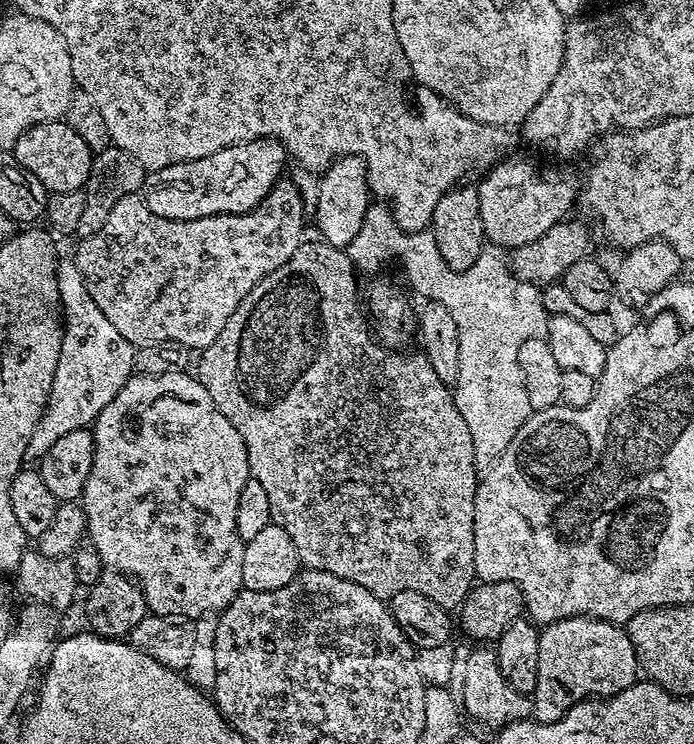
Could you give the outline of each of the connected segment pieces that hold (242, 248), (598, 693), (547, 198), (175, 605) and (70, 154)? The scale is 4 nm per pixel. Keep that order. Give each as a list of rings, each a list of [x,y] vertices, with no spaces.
[[[280,179],[260,205],[249,212],[193,220],[162,218],[162,214],[154,214],[154,210],[147,208],[139,195],[114,202],[114,210],[110,210],[110,218],[106,218],[102,230],[83,237],[74,255],[76,271],[90,298],[94,298],[97,312],[106,314],[114,330],[134,346],[171,342],[185,349],[209,348],[214,338],[222,334],[222,326],[230,322],[230,314],[238,310],[242,298],[246,298],[266,274],[274,274],[278,266],[285,264],[305,239],[304,193],[301,186],[288,179]]]
[[[571,616],[566,620],[555,620],[552,624],[543,625],[540,633],[540,641],[538,642],[538,682],[534,686],[534,690],[530,697],[532,701],[531,719],[537,724],[553,724],[554,722],[558,722],[568,711],[572,709],[572,707],[574,707],[575,704],[580,703],[581,700],[616,696],[622,690],[626,690],[631,684],[637,683],[640,675],[640,663],[636,657],[636,651],[630,642],[627,631],[625,631],[621,625],[611,624],[605,620],[592,620],[589,616]]]
[[[505,158],[488,170],[484,180],[478,184],[478,206],[482,214],[484,239],[489,245],[511,250],[534,242],[550,230],[550,226],[560,223],[578,200],[578,192],[564,180],[551,180],[543,176],[532,164],[524,160]]]
[[[181,370],[163,372],[161,376],[133,374],[129,380],[106,402],[106,406],[96,416],[90,431],[94,438],[94,462],[90,466],[90,478],[86,478],[82,507],[86,521],[86,536],[104,563],[105,569],[131,576],[144,591],[149,613],[153,616],[169,618],[204,618],[209,614],[219,614],[227,608],[228,603],[244,588],[242,582],[242,554],[245,541],[238,534],[238,496],[242,486],[250,479],[246,446],[230,426],[230,422],[214,406],[206,386],[200,384],[195,375],[187,376]]]
[[[63,119],[47,120],[44,124],[35,124],[33,128],[27,128],[18,138],[18,142],[14,145],[14,155],[16,161],[30,174],[34,174],[42,186],[47,188],[49,193],[53,192],[78,192],[84,187],[84,183],[88,180],[88,171],[92,165],[93,153],[86,146],[86,142],[82,142],[82,138],[78,138],[78,134],[74,134],[74,130]]]

